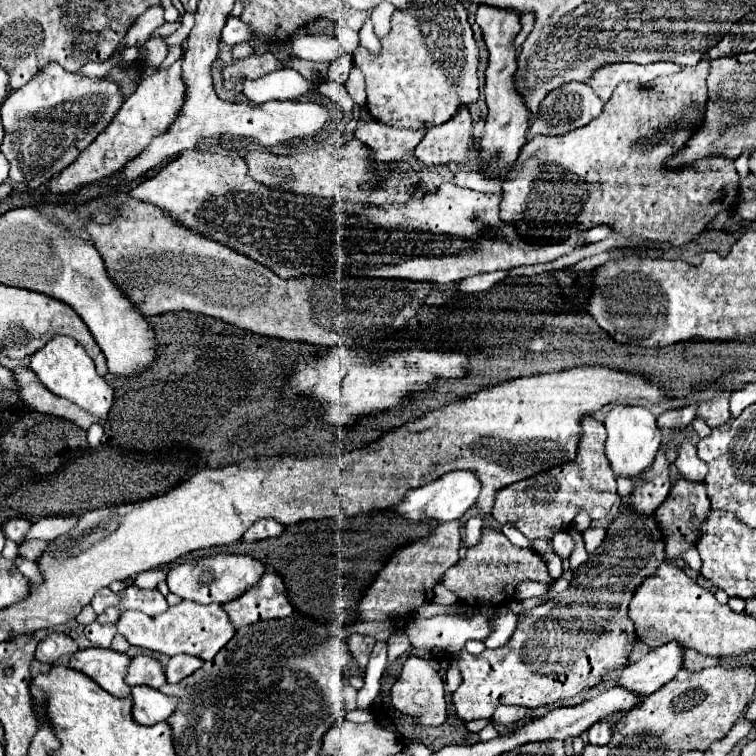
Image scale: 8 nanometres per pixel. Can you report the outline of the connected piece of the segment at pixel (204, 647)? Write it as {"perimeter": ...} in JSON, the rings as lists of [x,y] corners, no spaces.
{"perimeter":[[[182,600],[178,606],[168,608],[160,616],[148,616],[142,612],[124,612],[118,620],[118,632],[132,644],[140,648],[148,648],[154,652],[162,652],[168,656],[176,654],[192,654],[202,660],[212,660],[220,648],[230,642],[236,628],[232,620],[222,610],[220,604],[196,604],[190,600]]]}

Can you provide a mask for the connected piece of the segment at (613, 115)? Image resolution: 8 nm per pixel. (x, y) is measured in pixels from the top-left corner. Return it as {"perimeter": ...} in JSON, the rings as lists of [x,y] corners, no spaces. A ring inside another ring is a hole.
{"perimeter":[[[700,60],[696,66],[686,66],[676,74],[660,76],[646,86],[622,82],[604,104],[602,114],[586,126],[562,136],[534,136],[528,140],[522,146],[512,170],[508,170],[506,178],[502,180],[502,220],[512,222],[524,236],[540,238],[538,242],[564,240],[582,224],[608,224],[614,228],[614,232],[624,236],[638,234],[648,240],[670,240],[674,246],[688,244],[694,234],[704,230],[718,212],[736,202],[738,190],[738,172],[734,168],[734,160],[722,154],[710,154],[684,168],[666,166],[666,162],[688,144],[696,132],[696,122],[698,128],[704,124],[704,110],[708,104],[708,70],[710,62]]]}

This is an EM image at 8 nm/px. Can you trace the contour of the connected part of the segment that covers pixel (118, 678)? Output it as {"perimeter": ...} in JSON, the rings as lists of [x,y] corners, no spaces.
{"perimeter":[[[84,648],[78,650],[70,658],[70,668],[84,672],[92,680],[96,680],[104,690],[122,698],[130,696],[130,686],[124,682],[126,668],[130,664],[130,656],[122,652],[114,652],[112,648]]]}

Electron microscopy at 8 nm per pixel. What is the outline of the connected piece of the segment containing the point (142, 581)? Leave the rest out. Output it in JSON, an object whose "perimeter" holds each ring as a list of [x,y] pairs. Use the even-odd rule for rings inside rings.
{"perimeter":[[[146,570],[136,576],[136,582],[140,588],[156,588],[162,580],[166,580],[166,574],[162,570]]]}

